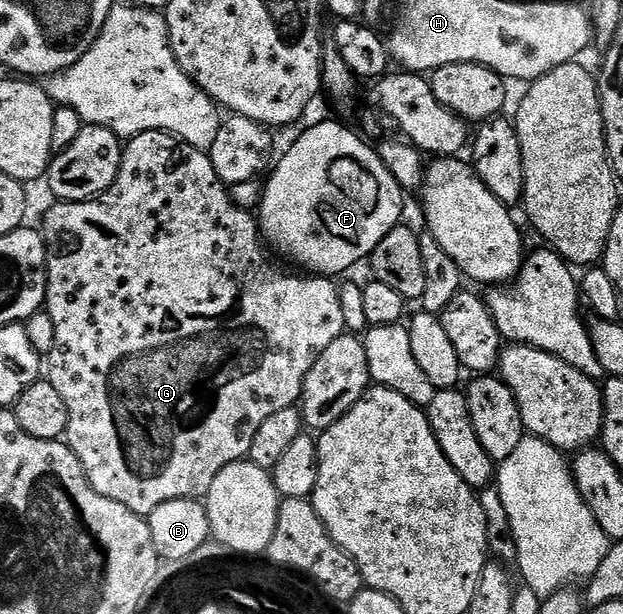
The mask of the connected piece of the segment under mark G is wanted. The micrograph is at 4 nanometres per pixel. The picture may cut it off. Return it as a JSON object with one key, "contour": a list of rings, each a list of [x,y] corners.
{"contour":[[[158,130],[146,131],[129,140],[122,149],[120,170],[116,176],[116,182],[105,193],[93,197],[91,201],[61,201],[53,206],[53,209],[44,217],[44,225],[42,224],[44,241],[48,244],[49,250],[56,252],[57,249],[60,252],[57,257],[55,254],[48,258],[48,290],[44,296],[44,303],[50,319],[54,319],[54,351],[50,351],[46,355],[46,380],[54,387],[54,391],[58,391],[58,395],[62,395],[62,403],[66,403],[66,411],[68,412],[66,444],[71,447],[74,455],[82,463],[84,474],[87,475],[88,482],[92,484],[94,491],[98,491],[98,495],[106,495],[106,499],[114,499],[114,503],[122,503],[122,507],[130,507],[130,511],[135,513],[147,515],[154,511],[154,507],[174,499],[203,498],[207,494],[210,483],[214,483],[218,471],[222,471],[222,467],[247,458],[250,447],[254,443],[254,435],[258,435],[258,427],[262,423],[266,423],[266,419],[270,419],[270,415],[274,415],[274,411],[293,408],[299,402],[300,392],[304,390],[304,380],[310,367],[314,367],[318,355],[322,355],[322,351],[326,351],[326,347],[330,347],[330,343],[334,343],[334,339],[338,339],[345,332],[342,307],[339,305],[339,288],[332,287],[331,289],[328,286],[329,278],[324,275],[301,275],[299,272],[296,272],[297,274],[283,273],[282,270],[275,269],[268,262],[267,255],[264,254],[265,246],[262,244],[262,234],[257,218],[249,210],[233,203],[229,186],[220,181],[214,171],[214,164],[211,163],[209,154],[203,149],[195,149],[190,143],[180,141],[170,133]]]}

